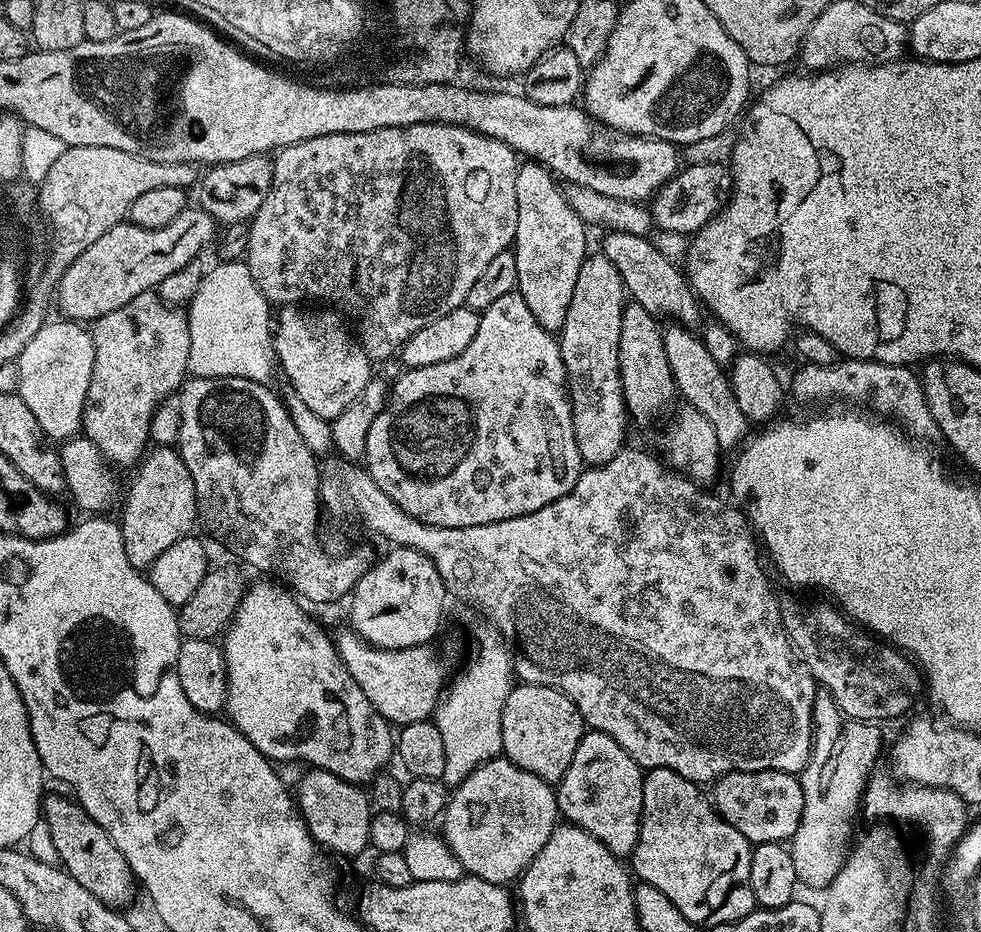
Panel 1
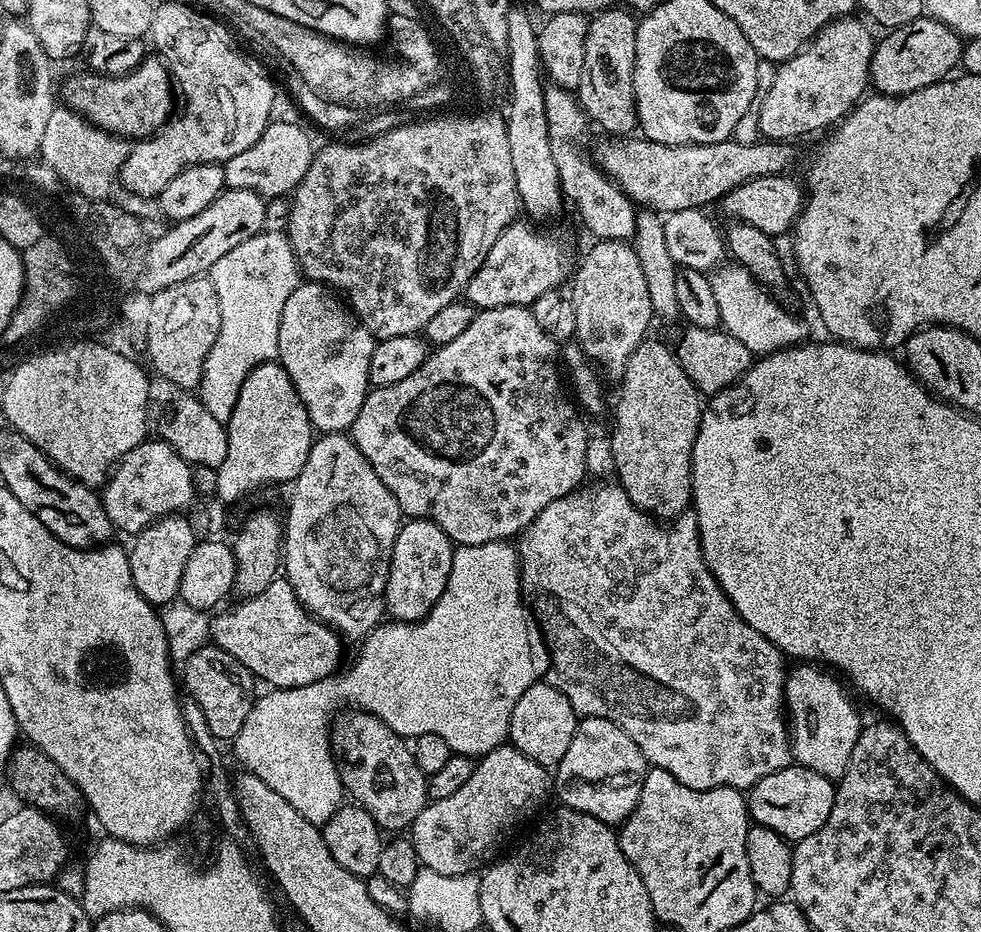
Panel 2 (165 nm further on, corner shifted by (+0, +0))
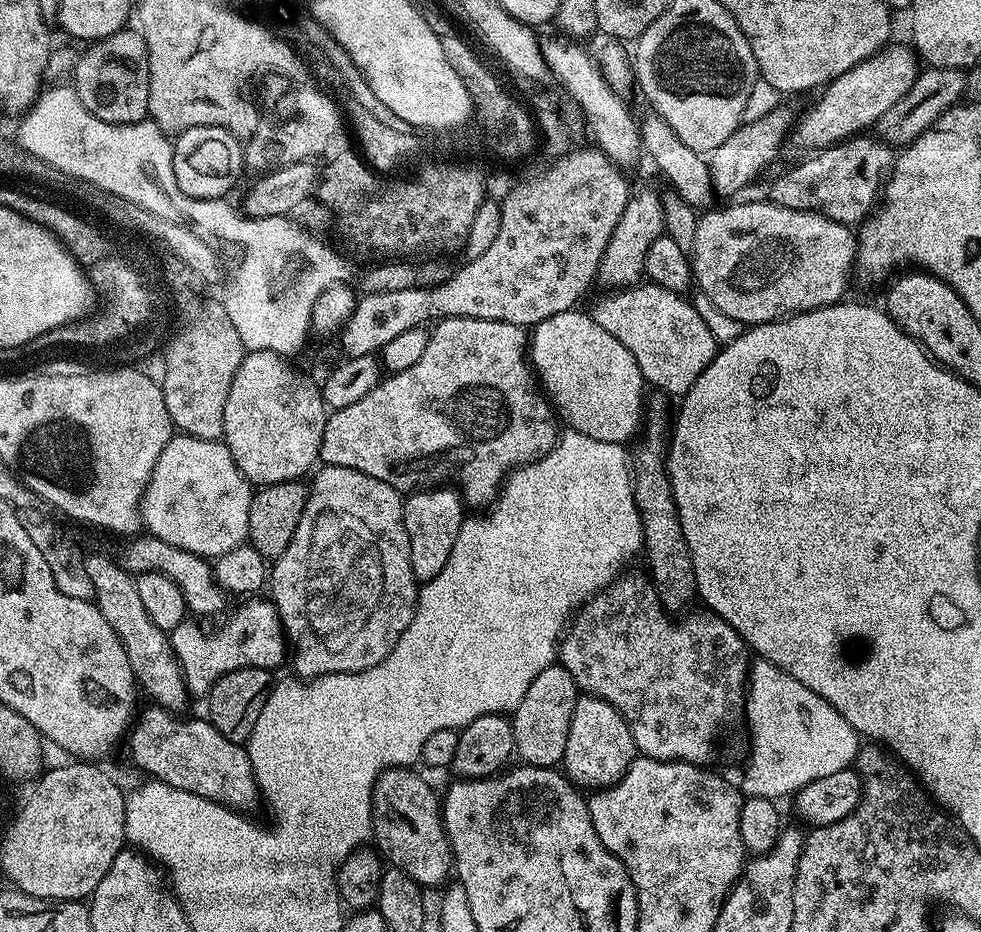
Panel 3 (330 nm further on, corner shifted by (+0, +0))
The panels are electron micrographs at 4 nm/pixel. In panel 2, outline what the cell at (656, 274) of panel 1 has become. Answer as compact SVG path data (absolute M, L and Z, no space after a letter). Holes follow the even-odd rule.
M545 87L546 123L551 153L558 168L563 195L576 203L576 212L586 231L596 240L631 241L636 234L636 208L633 200L602 171L591 155L584 153L584 135L590 121L580 101L567 88Z

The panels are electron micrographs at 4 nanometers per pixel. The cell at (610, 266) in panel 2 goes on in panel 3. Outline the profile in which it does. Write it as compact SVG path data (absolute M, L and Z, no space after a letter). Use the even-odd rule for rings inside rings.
M644 188L629 199L626 210L622 210L622 218L618 218L618 226L614 226L614 234L610 234L610 242L602 254L602 262L596 271L596 280L605 284L605 289L619 290L631 288L641 283L644 276L644 259L650 242L654 242L664 232L664 211L660 202L661 193L652 188Z

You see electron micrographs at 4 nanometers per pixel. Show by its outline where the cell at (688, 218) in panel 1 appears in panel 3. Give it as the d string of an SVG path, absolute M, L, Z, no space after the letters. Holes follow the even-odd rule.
M857 134L830 148L821 148L772 184L770 199L790 210L817 212L839 224L859 226L872 215L894 167L894 152L872 134Z

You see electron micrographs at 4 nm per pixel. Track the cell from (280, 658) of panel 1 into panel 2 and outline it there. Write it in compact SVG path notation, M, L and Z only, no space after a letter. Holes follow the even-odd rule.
M359 710L341 711L330 729L330 739L345 793L353 796L353 801L367 810L385 833L400 834L410 829L429 799L428 781L414 762L409 741L374 714Z

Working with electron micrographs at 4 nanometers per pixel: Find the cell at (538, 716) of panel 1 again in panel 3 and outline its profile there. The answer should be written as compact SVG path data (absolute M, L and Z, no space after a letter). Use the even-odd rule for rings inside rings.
M553 662L549 668L542 670L534 682L530 682L530 690L526 690L526 698L518 702L515 712L511 713L514 730L515 755L521 756L523 763L530 768L556 768L566 754L566 738L570 734L570 718L574 718L574 706L578 689L574 678L560 665Z

